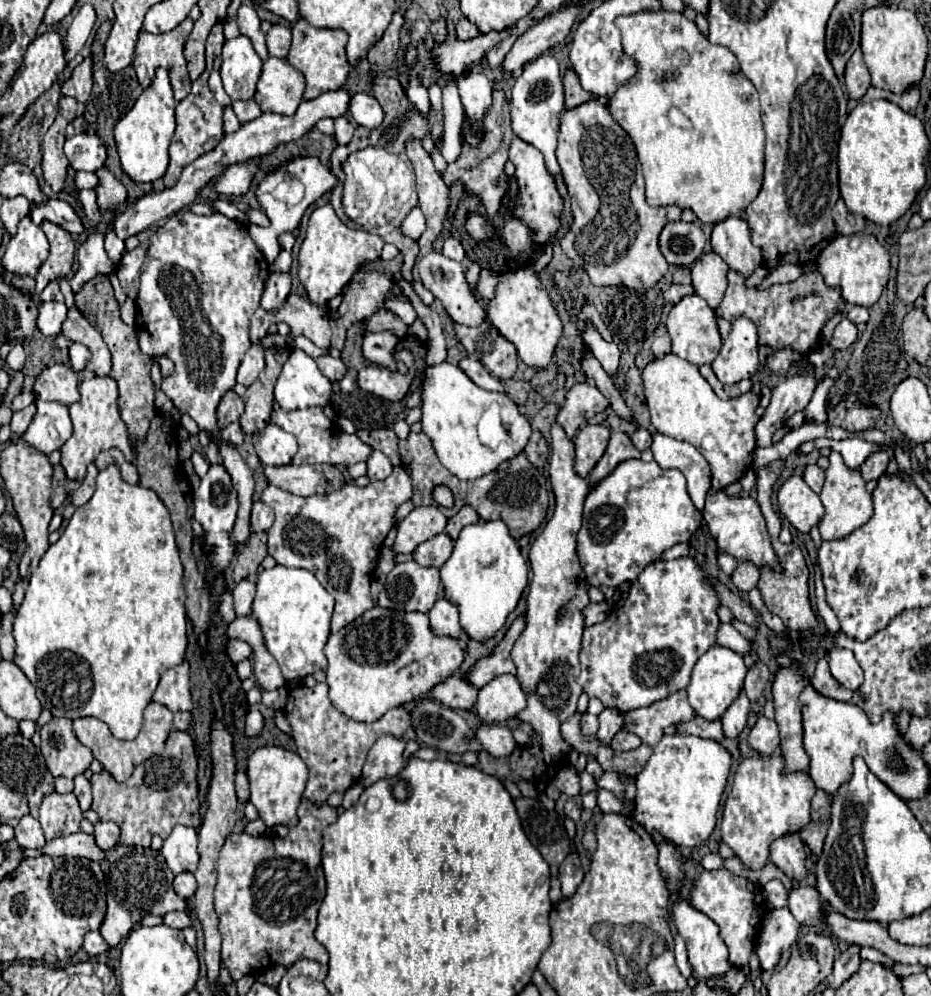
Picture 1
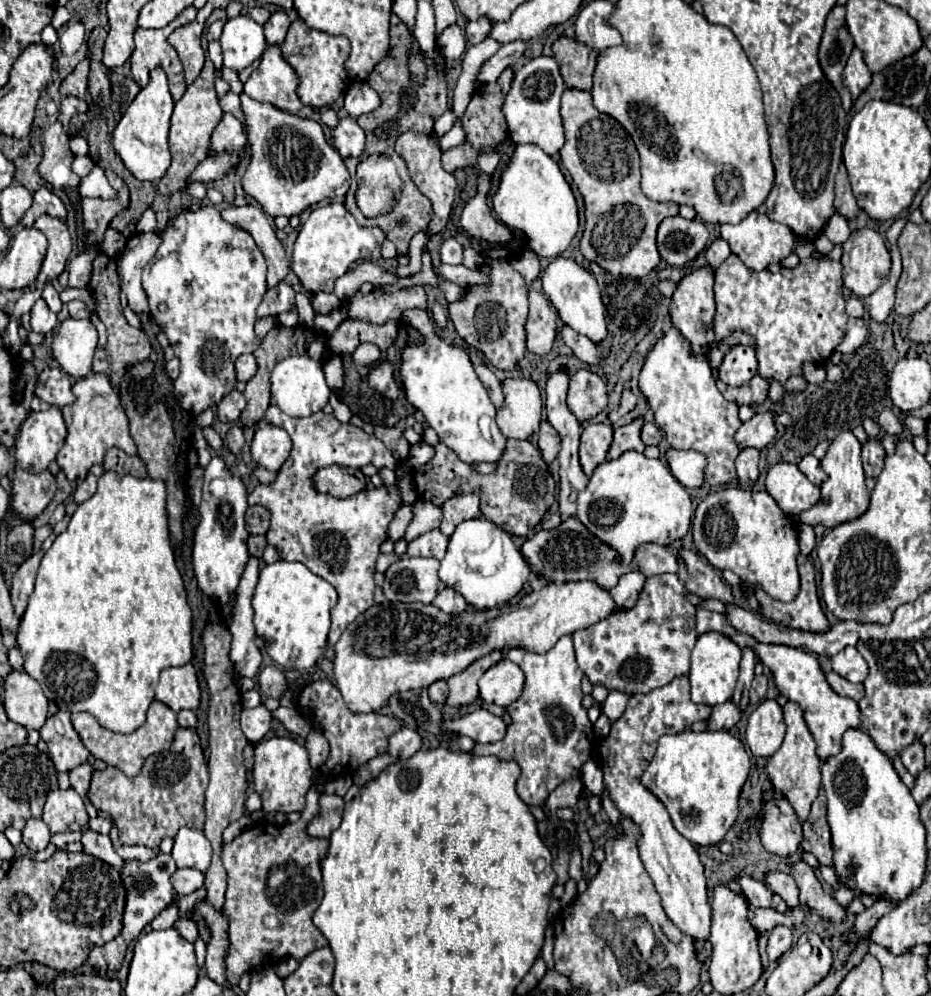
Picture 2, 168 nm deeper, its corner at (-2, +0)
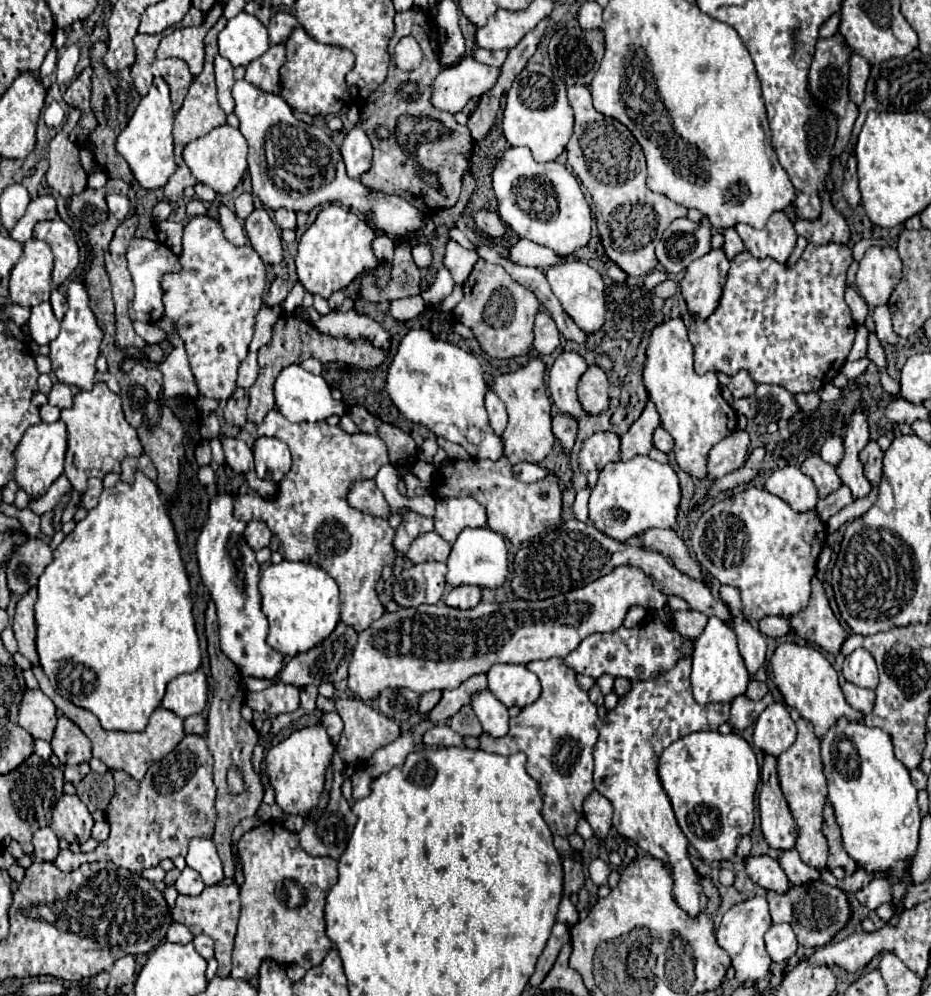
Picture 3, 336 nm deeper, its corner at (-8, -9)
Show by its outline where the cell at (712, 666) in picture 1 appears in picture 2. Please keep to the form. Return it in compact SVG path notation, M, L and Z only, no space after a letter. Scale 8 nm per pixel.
M721 632L701 634L691 652L691 670L689 670L691 700L695 704L709 704L709 706L731 700L739 676L739 660L741 660L741 648L729 636Z

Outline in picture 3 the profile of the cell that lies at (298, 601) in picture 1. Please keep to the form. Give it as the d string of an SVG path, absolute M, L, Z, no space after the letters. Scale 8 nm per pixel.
M295 561L271 563L261 573L259 589L261 611L271 625L267 643L285 657L295 657L321 645L339 623L339 589L321 567Z

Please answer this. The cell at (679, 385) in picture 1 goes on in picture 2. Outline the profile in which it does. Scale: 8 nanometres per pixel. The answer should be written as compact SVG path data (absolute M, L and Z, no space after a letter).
M677 328L665 332L649 350L641 368L639 388L653 408L655 424L665 432L671 448L695 450L707 458L711 468L705 468L705 482L709 486L725 484L737 476L735 458L739 454L739 446L733 436L741 426L737 416L739 406L723 398L715 386L707 358L693 354L691 344L683 340L683 334Z

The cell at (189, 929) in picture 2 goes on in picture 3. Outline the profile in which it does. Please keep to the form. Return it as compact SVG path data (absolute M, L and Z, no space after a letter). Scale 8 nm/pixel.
M197 935L193 939L193 945L195 945L195 951L203 957L203 959L211 959L213 957L213 941L205 935Z

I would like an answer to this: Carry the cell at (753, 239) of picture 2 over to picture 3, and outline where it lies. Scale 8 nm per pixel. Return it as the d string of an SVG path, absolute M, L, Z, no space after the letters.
M773 213L767 221L767 225L757 231L751 225L735 225L735 231L743 239L745 249L755 259L771 257L777 263L785 263L787 257L793 253L797 243L797 233L793 223L787 219L785 213Z

